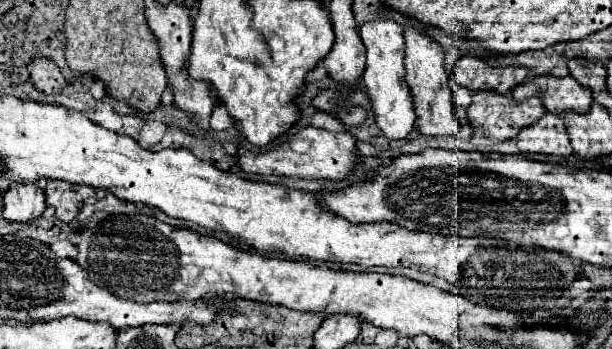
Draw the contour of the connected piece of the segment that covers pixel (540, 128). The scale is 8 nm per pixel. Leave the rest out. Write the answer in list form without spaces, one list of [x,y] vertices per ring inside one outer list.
[[[546,112],[534,126],[524,128],[516,138],[516,146],[524,154],[546,154],[564,158],[574,154],[562,118],[550,112]]]

